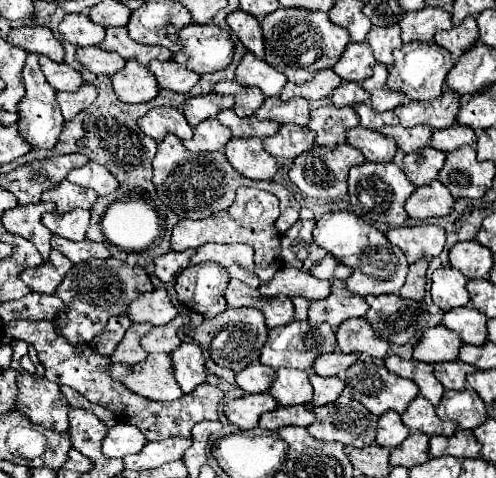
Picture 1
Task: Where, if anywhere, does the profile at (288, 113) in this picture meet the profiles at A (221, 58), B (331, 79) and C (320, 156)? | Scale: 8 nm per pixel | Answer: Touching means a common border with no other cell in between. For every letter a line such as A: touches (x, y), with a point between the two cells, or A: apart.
A: apart
B: touches (293, 96)
C: apart

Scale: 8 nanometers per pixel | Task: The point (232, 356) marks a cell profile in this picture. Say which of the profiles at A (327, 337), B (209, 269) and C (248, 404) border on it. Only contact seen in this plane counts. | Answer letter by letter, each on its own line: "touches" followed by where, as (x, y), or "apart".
A: touches (263, 345)
B: touches (216, 314)
C: apart

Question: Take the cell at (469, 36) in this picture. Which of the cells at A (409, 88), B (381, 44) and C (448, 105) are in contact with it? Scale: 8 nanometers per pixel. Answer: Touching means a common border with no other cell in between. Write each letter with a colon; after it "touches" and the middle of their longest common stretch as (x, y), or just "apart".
A: touches (445, 50)
B: apart
C: apart

